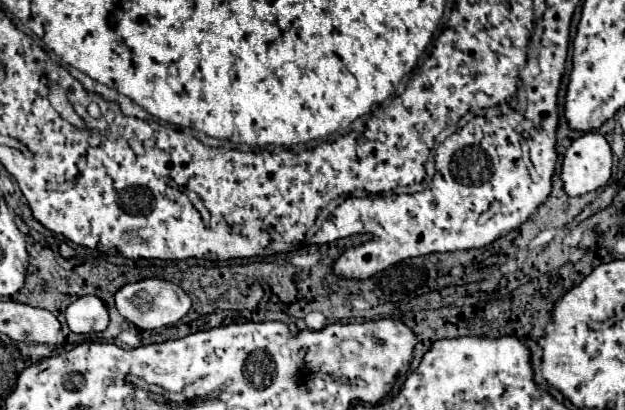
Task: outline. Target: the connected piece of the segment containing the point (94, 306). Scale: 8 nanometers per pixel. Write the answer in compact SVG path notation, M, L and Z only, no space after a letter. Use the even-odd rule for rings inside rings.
M85 295L71 303L65 311L67 325L73 333L99 333L109 325L109 313L99 297Z

